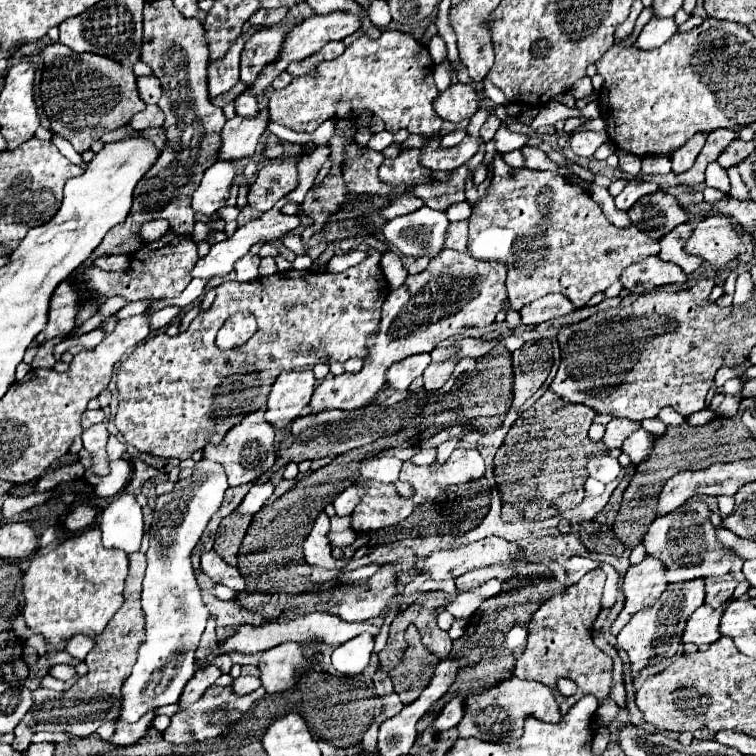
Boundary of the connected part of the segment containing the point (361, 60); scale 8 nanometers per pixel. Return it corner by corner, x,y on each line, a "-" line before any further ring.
384,30
376,40
360,36
344,50
344,54
322,62
316,76
294,78
284,90
274,92
268,102
270,122
282,124
296,132
314,132
316,126
328,118
356,118
360,112
368,110
382,118
386,130
390,132
406,128
412,134
424,134
432,138
432,142
422,148
422,166
430,170
456,170
468,158
472,158
484,142
478,136
467,135
454,147
446,150
440,148
440,140
434,136
440,130
442,118
438,118
432,108
432,100
438,96
432,72
434,62
428,54
428,48
412,34

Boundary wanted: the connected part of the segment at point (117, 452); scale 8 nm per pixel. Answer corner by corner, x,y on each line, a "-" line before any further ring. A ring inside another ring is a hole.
110,436
110,438
108,438
108,446
106,446
108,458
110,458
110,460
118,460
124,452
126,452
126,446
124,446
116,436

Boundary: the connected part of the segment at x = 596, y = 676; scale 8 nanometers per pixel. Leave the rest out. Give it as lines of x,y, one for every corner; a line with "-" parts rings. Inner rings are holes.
600,568
590,570
582,576
580,582
542,602
542,606
528,622
528,646
518,658
514,674
524,680
536,680
546,684
554,692
562,714
566,714
586,694
594,694
598,700
604,700
612,686
612,658
592,642
592,626
600,612
604,582
606,574
-
558,678
574,680
578,684
578,692
570,698
560,696
556,692

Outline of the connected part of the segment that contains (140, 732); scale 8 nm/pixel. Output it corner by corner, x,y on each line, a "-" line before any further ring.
148,712
148,714
144,714
138,722
134,722
134,724
128,724
128,722
116,722
116,732
114,732
114,736
110,738
110,742
112,744
116,744
116,746
128,746
128,744
134,744
138,738
142,738
144,736
144,732
148,730
148,726
150,726
150,722
154,720
154,714
152,712

